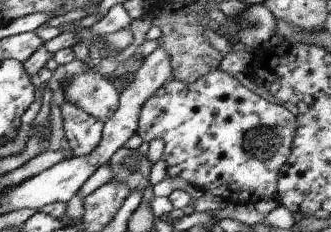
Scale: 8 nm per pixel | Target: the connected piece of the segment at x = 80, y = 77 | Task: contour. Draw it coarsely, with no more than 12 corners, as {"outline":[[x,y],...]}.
{"outline":[[75,74],[63,98],[103,123],[119,94],[108,78]]}

